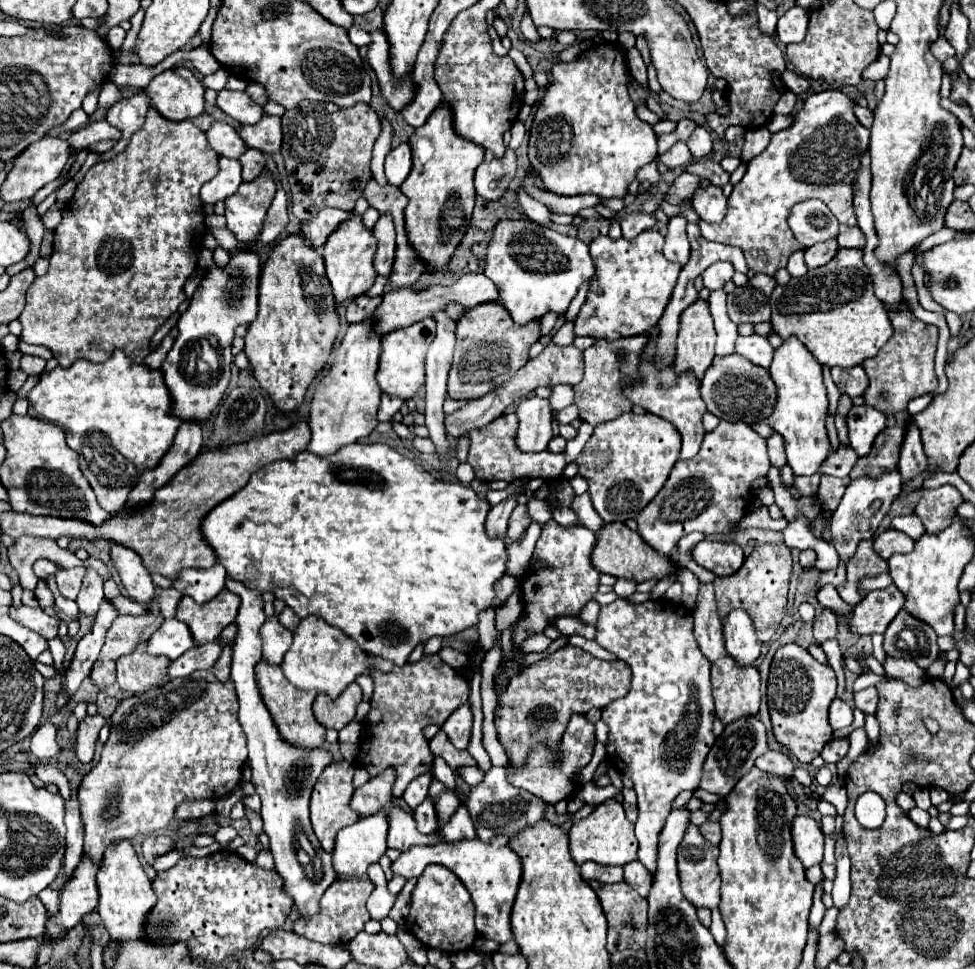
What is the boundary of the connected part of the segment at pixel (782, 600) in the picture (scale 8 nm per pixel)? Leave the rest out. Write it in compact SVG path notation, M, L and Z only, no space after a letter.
M766 543L758 545L744 561L738 573L730 577L716 577L714 589L716 589L716 601L718 601L718 613L724 619L732 609L744 609L756 627L758 639L762 643L770 641L776 633L784 611L788 603L788 585L790 585L790 573L792 573L792 551L784 543Z

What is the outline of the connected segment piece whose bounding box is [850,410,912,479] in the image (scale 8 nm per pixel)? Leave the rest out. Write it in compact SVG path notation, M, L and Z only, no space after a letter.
M904 410L897 413L896 419L897 422L893 427L885 428L878 434L870 455L856 461L850 479L864 477L864 475L874 477L886 473L888 469L898 469L900 441L904 441L904 421L910 421L912 415Z

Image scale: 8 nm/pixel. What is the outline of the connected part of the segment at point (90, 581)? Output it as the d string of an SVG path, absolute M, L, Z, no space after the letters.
M88 567L86 575L82 579L82 589L80 589L78 599L76 599L82 613L96 615L96 611L98 611L102 599L104 599L102 585L104 585L104 579L92 567Z

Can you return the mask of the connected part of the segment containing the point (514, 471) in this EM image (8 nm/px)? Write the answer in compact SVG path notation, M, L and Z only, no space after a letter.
M514 413L502 415L496 421L480 427L480 429L472 429L470 431L470 453L468 453L468 463L474 467L476 479L480 481L494 481L494 479L504 479L508 483L520 479L520 477L546 477L546 479L558 479L562 475L562 469L566 467L564 463L564 453L554 455L548 451L542 453L522 453L518 451L518 447L514 445L514 437L516 437L516 429L518 429L518 419Z

